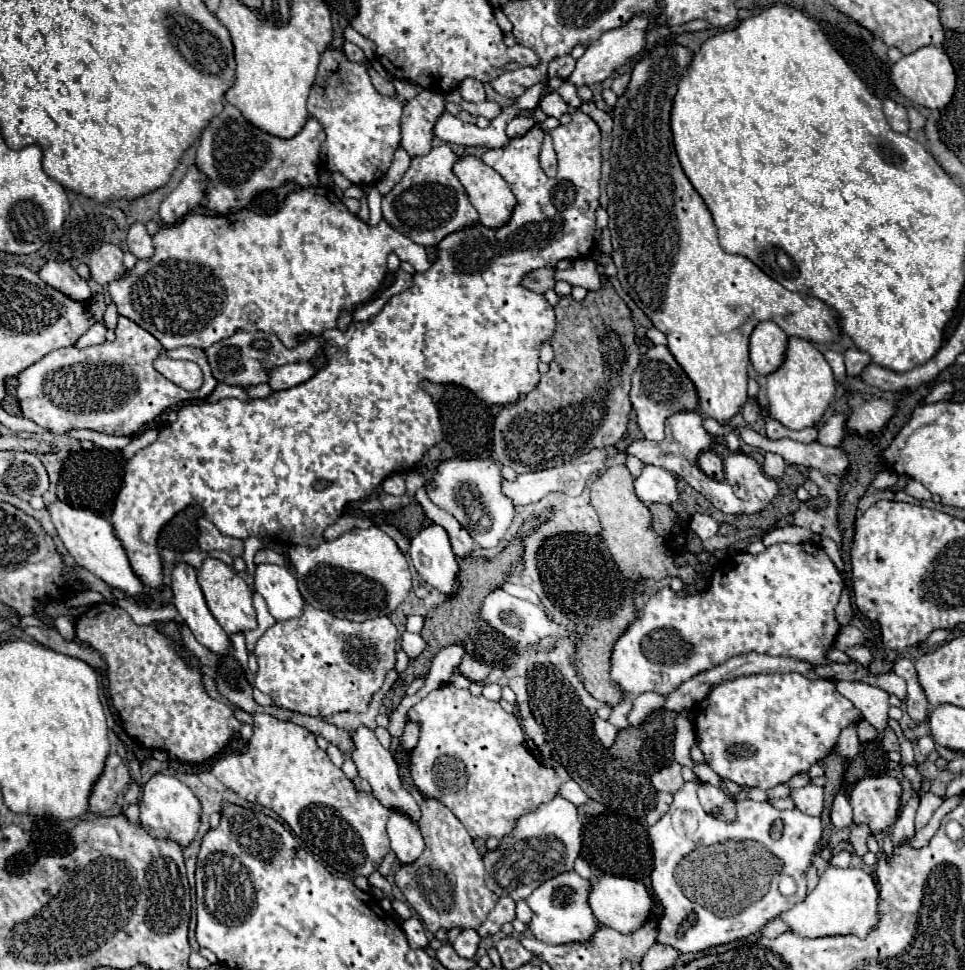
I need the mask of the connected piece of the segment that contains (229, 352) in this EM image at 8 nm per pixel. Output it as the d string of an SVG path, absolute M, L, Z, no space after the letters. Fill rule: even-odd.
M235 332L233 336L225 338L223 342L217 342L215 346L207 348L207 358L209 358L209 366L213 370L213 376L219 382L225 382L231 386L249 386L249 384L267 382L269 370L275 366L311 360L311 356L319 352L321 342L324 342L323 338L313 336L295 348L287 348L279 342L279 338L275 338L273 334L267 334L267 332Z

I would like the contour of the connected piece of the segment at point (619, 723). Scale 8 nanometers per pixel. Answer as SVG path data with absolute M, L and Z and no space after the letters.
M625 694L625 696L621 698L621 702L611 710L609 722L611 722L613 726L617 726L617 728L627 728L627 726L629 726L627 716L629 716L631 708L633 708L633 702L631 702L631 698Z

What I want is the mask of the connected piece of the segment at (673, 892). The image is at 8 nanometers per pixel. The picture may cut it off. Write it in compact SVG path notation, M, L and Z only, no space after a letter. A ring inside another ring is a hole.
M699 780L695 782L685 782L681 790L675 792L673 796L673 804L669 808L669 812L653 826L649 826L647 834L651 838L651 844L653 844L653 872L651 872L651 886L653 886L653 892L655 896L659 898L661 906L663 906L663 916L659 920L659 930L657 930L657 942L659 944L667 944L667 946L673 946L675 950L679 950L681 954L691 954L691 952L701 952L701 950L707 950L707 948L713 948L713 946L719 946L719 944L727 944L727 942L733 942L733 940L741 940L749 934L755 934L759 932L769 920L777 918L779 914L791 910L791 906L795 906L797 902L801 902L805 896L807 896L807 868L811 866L811 856L815 852L815 846L817 842L821 840L821 818L815 818L815 816L807 816L803 812L797 812L797 810L775 810L771 804L767 802L751 802L749 799L735 800L737 804L737 820L735 822L723 822L719 818L713 818L709 816L699 800L697 800L697 786L699 786ZM781 878L789 878L795 882L795 892L791 892L789 896L781 894L779 890L779 882Z

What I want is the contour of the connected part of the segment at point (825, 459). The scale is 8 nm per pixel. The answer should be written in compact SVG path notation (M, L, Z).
M751 426L741 428L739 438L755 448L761 448L765 452L775 452L779 456L785 458L785 462L789 464L799 464L799 466L807 466L807 468L817 468L825 474L845 474L849 460L845 456L843 450L839 448L829 448L829 446L821 446L819 442L813 444L801 444L789 438L783 440L769 440L763 438L761 434L757 434Z

